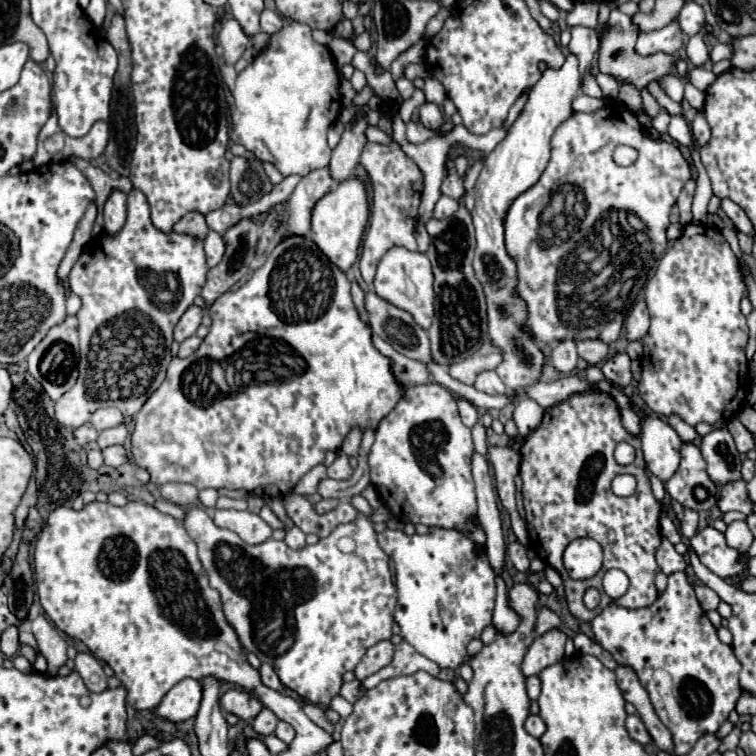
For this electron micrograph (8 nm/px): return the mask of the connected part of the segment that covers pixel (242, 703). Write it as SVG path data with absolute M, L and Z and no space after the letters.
M230 689L222 695L220 699L220 707L228 713L234 713L238 719L242 721L252 721L260 709L262 709L262 703L258 701L256 695L252 693L246 693L246 691L238 691L238 689Z

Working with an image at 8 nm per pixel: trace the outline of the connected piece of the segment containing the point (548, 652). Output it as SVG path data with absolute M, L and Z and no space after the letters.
M550 629L542 637L536 637L532 645L526 649L526 655L522 659L522 673L526 677L538 675L546 667L552 667L564 657L564 643L566 643L566 633L560 629Z

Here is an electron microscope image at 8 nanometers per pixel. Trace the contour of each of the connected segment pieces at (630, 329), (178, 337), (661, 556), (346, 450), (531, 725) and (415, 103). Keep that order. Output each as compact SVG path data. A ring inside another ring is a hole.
M638 301L634 305L634 309L626 317L624 325L626 325L626 337L628 337L628 341L636 341L642 335L646 335L648 325L650 325L650 315L648 315L648 307L646 307L644 301Z
M196 305L188 307L186 313L180 317L176 329L174 329L174 341L182 343L184 339L192 337L192 335L196 333L200 321L202 321L202 315L204 315L204 309L200 309L200 307L196 307Z
M663 539L658 551L656 551L656 561L660 565L660 569L668 575L672 573L672 569L678 569L678 563L674 561L674 557L680 557L674 549L674 545L670 543L667 539Z
M352 429L352 431L346 435L346 439L344 439L344 443L342 443L340 451L342 451L344 455L348 455L348 457L358 457L360 441L362 441L362 431Z
M530 715L530 717L526 719L526 731L528 731L532 737L540 739L540 737L544 735L544 731L546 731L546 725L544 725L544 721L542 721L538 715Z
M416 89L413 96L410 99L406 99L402 105L400 105L400 117L410 123L410 119L416 115L418 108L426 101L425 95L421 89Z

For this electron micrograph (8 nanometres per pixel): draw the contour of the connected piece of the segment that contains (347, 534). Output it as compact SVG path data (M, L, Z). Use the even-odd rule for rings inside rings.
M198 507L186 511L184 527L198 547L198 557L210 585L220 593L224 615L238 633L244 649L258 655L262 661L268 661L280 681L296 691L304 701L328 707L332 697L340 695L344 683L342 675L356 669L366 649L392 637L398 591L392 581L390 559L378 547L372 521L366 515L358 513L352 523L336 527L316 545L298 551L276 539L248 545L234 531L216 527L210 515Z

